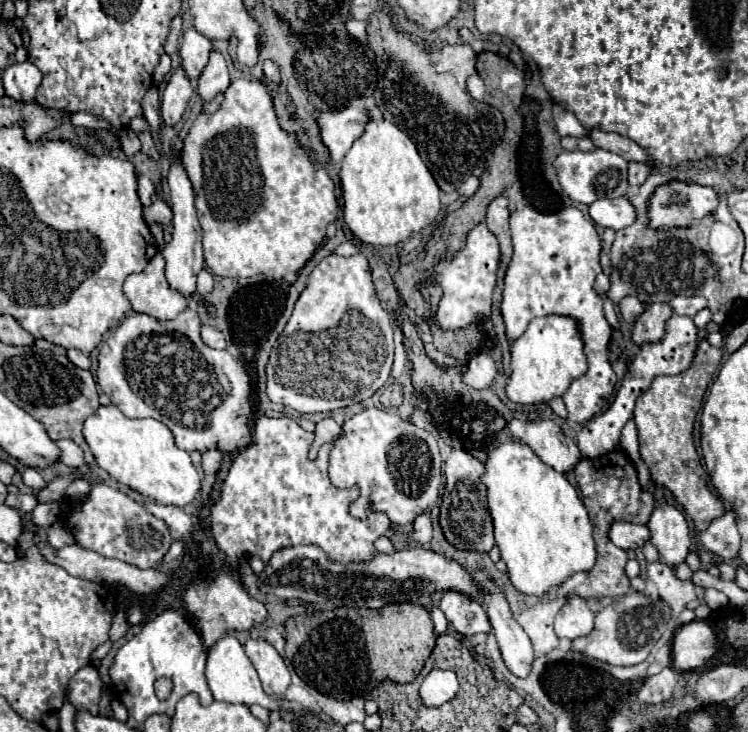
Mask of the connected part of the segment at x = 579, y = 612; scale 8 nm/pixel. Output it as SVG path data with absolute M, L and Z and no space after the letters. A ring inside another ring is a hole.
M573 596L565 602L555 618L555 634L569 640L587 636L593 630L593 618L595 612L589 608L589 604L583 598Z

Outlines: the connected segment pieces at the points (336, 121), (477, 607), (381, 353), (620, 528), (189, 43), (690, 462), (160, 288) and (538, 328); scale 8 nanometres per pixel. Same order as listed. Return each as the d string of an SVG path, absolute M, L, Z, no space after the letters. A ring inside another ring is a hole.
M349 104L341 110L319 110L319 136L329 148L333 166L339 166L339 162L351 148L351 142L359 134L363 134L367 118L367 110L361 104Z
M455 592L443 594L439 608L443 610L453 630L463 636L491 632L491 624L487 620L483 606L479 602L471 602L465 594L455 594Z
M361 252L349 258L329 254L309 274L305 290L295 302L293 316L279 336L277 354L271 354L269 358L267 396L271 398L271 402L289 406L303 414L329 412L357 404L373 396L389 380L393 350L393 322L375 294L367 258Z
M617 520L609 528L609 540L623 550L629 550L629 548L635 550L635 548L641 548L649 540L649 530L643 524Z
M189 28L183 34L179 56L181 56L181 66L189 80L199 78L201 70L207 66L209 52L211 52L211 40L199 34L195 28Z
M701 340L689 370L677 376L655 378L651 388L641 394L635 404L635 424L639 432L641 460L647 464L653 482L673 494L673 498L681 504L681 508L693 520L699 532L707 530L711 520L725 514L723 502L707 486L707 474L693 444L693 424L697 412L701 410L707 386L721 364L721 356L723 352L719 348L713 348L711 344L707 344L707 340Z
M155 254L143 272L131 274L123 284L123 292L135 312L149 314L157 320L173 320L187 308L187 298L167 286L161 254Z
M543 316L531 320L525 334L513 342L511 346L511 376L505 386L507 398L515 404L545 404L553 400L555 396L563 396L569 388L569 384L585 374L587 370L587 358L583 352L583 340L577 330L577 322L567 316Z

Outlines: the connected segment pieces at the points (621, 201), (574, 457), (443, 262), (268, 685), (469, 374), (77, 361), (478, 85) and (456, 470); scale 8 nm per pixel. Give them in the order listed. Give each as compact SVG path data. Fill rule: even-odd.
M601 198L589 204L589 216L597 226L621 230L635 220L635 212L627 198Z
M511 420L511 432L559 474L575 470L575 466L581 460L581 452L575 440L565 436L563 430L551 420L529 422L529 424L521 420Z
M479 222L473 230L469 230L465 246L453 258L441 256L433 268L431 284L443 290L443 296L435 312L435 324L441 330L457 330L471 326L481 318L489 318L497 268L499 268L499 242L487 230L487 224Z
M259 638L259 640L247 640L245 652L261 678L263 690L269 696L285 698L285 692L291 684L291 676L277 650L269 642Z
M479 352L467 360L463 370L463 382L473 388L489 388L495 374L497 374L497 368L493 358L485 352Z
M67 350L67 358L77 366L77 368L83 368L83 370L89 370L89 366L91 366L91 362L89 362L89 358L83 354L83 352L79 352L79 350Z
M473 74L473 76L467 80L467 90L469 90L469 94L471 94L475 100L483 100L483 98L485 98L485 84L483 84L483 80L481 80L477 74Z
M453 450L445 460L445 492L441 496L441 510L439 510L439 524L445 534L445 540L459 550L475 550L475 552L489 552L495 546L493 538L493 518L487 506L487 486L481 482L485 474L485 466L473 458L469 452Z

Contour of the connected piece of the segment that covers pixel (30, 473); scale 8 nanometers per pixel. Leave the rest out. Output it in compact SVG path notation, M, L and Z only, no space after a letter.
M27 467L22 473L22 479L25 485L33 488L36 492L43 489L47 482L44 478L33 468Z

